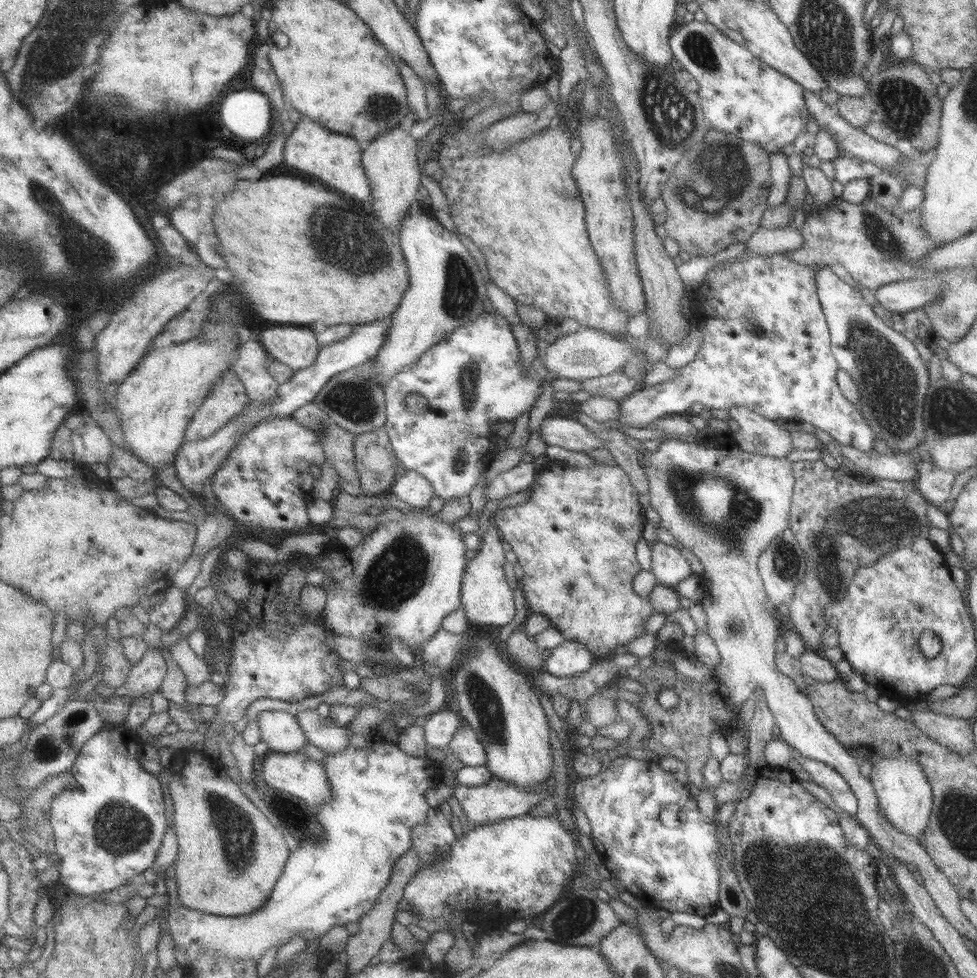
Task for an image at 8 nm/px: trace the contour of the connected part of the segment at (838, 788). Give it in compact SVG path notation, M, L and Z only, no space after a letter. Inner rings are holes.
M791 748L793 758L795 758L813 778L813 782L823 786L832 796L834 802L846 813L856 815L858 812L858 799L851 791L851 786L846 779L838 774L828 764L812 760L801 756L799 752Z

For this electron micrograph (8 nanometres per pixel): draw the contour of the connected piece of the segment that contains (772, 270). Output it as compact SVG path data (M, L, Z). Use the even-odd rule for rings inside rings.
M745 252L744 255L740 257L732 258L730 261L722 261L717 264L709 271L708 275L706 275L700 287L691 291L691 294L697 302L695 308L692 309L692 318L694 318L692 319L692 328L704 325L704 341L696 358L684 367L677 368L677 376L675 376L673 380L667 380L666 382L661 382L656 385L647 384L643 388L638 388L633 394L627 395L625 399L620 400L621 410L619 421L622 425L622 430L628 430L638 434L640 431L646 431L648 425L652 425L654 421L661 417L680 414L689 415L691 406L695 403L701 404L704 408L708 408L709 411L725 410L730 412L732 406L744 406L744 408L748 408L748 410L752 410L756 412L756 414L760 414L762 417L772 421L784 419L792 422L800 421L800 423L810 423L816 427L816 429L828 433L835 441L840 443L840 446L852 446L858 450L863 450L866 454L874 454L874 443L877 440L874 430L868 426L860 409L852 405L845 396L842 395L840 387L838 386L837 372L839 364L831 351L833 348L831 345L831 334L815 285L816 273L813 265L798 264L789 258L787 252L780 252L772 256L760 256L759 254L749 254L749 252Z

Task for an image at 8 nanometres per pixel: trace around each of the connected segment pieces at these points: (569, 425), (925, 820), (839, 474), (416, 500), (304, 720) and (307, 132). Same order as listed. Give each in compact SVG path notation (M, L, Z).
M549 417L543 422L539 432L548 446L553 445L580 452L607 449L600 438L580 424L579 420L572 420L572 418Z
M905 756L885 758L873 765L869 779L878 799L879 811L894 828L902 834L916 837L925 832L930 820L933 794L922 767L915 760Z
M802 460L792 464L796 482L791 498L789 528L796 536L807 560L804 578L796 585L793 599L789 602L788 627L792 627L804 639L806 649L816 651L823 645L823 634L827 629L825 610L835 602L844 600L847 587L861 566L874 566L881 556L888 556L906 547L927 533L928 503L920 491L913 491L903 482L877 480L860 472L829 468L823 460Z
M408 470L400 476L391 490L401 501L403 507L425 508L430 506L436 494L434 485L426 476Z
M306 709L297 717L310 742L327 750L328 754L336 754L349 747L352 731L349 727L338 726L331 716L324 718L317 709Z
M308 116L296 124L285 145L285 160L290 166L296 166L311 176L314 174L312 177L315 180L318 178L323 186L357 198L360 202L374 199L373 183L363 161L364 153L360 139L330 130Z

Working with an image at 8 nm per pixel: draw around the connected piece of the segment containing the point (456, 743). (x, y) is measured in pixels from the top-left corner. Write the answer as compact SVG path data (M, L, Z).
M464 724L451 742L453 750L466 765L487 765L489 763L486 745L480 740L478 731L470 724Z

